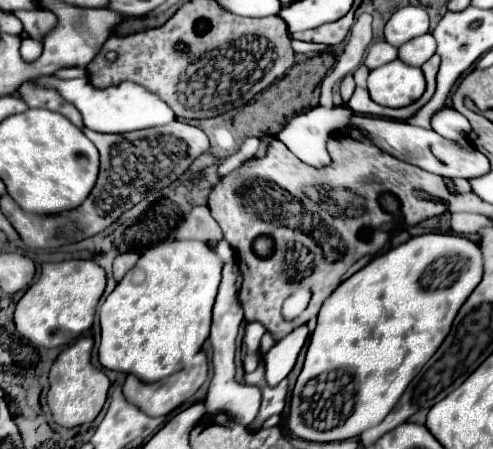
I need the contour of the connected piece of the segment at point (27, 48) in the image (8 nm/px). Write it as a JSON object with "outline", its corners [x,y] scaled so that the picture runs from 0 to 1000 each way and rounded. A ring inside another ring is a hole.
{"outline":[[[61,82],[45,89],[41,102],[41,120],[53,138],[65,138],[65,134],[73,134],[85,118],[85,98],[81,94],[73,94],[65,89]],[[75,107],[83,107],[83,111],[75,114]]]}

